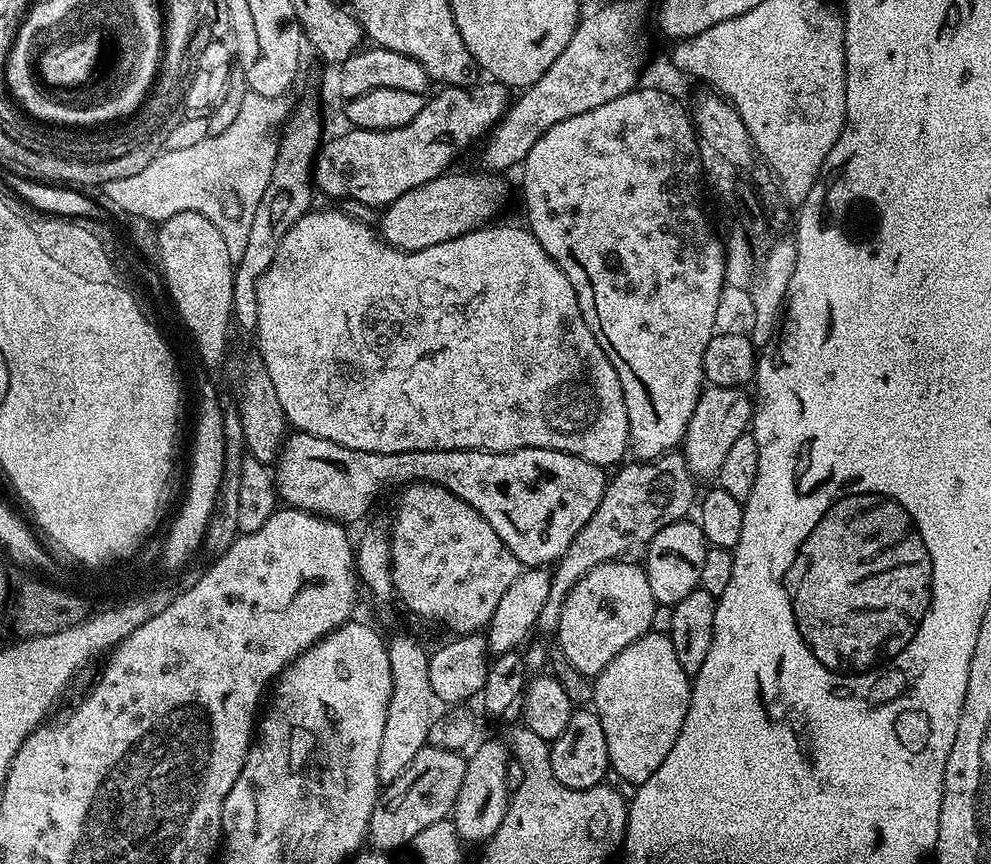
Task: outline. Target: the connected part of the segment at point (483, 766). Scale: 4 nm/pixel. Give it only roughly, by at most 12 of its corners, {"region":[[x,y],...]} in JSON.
{"region":[[484,740],[467,757],[450,819],[483,845],[510,803],[510,749]]}

